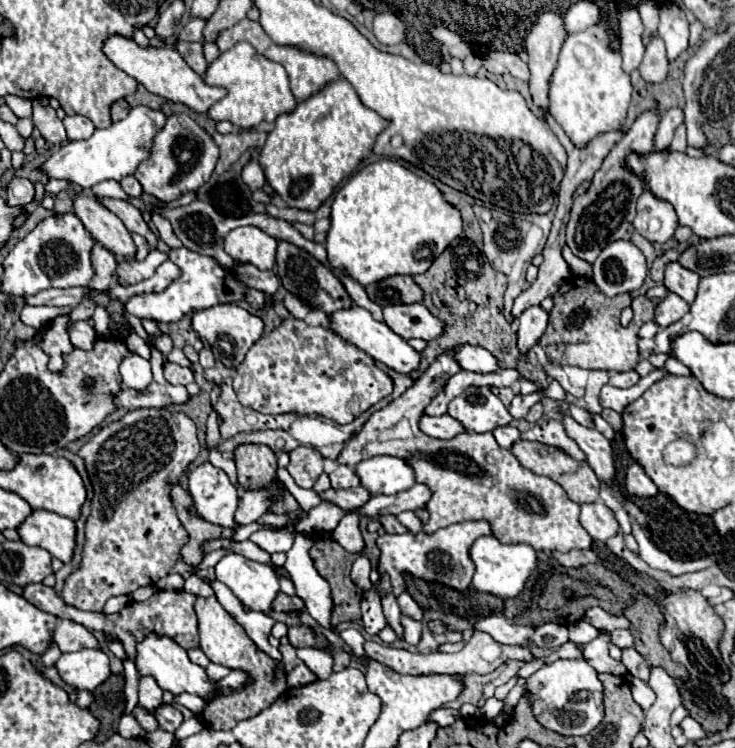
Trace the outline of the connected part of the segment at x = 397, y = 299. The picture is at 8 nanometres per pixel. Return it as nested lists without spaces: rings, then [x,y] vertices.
[[[390,276],[388,280],[368,286],[366,292],[380,306],[424,302],[424,290],[414,282],[412,276]]]

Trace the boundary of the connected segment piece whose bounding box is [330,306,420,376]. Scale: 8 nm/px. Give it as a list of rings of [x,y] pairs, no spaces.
[[[354,306],[350,310],[340,310],[334,312],[330,318],[330,326],[334,332],[338,332],[344,340],[352,342],[354,346],[358,346],[360,350],[364,350],[368,356],[372,356],[376,362],[386,364],[388,368],[396,370],[398,374],[404,376],[414,376],[420,368],[420,352],[416,352],[402,336],[398,336],[396,332],[392,332],[386,322],[378,322],[372,318],[372,314],[360,306]]]

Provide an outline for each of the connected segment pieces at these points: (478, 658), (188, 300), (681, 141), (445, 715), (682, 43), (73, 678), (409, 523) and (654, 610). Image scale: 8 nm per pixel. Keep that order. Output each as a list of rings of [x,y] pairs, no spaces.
[[[474,630],[472,638],[468,640],[468,644],[456,652],[456,654],[446,654],[446,652],[432,652],[432,654],[412,654],[408,650],[396,650],[392,646],[380,646],[372,640],[364,642],[364,652],[368,658],[392,668],[394,672],[398,674],[410,674],[410,676],[428,676],[428,674],[458,674],[458,676],[464,676],[464,674],[490,674],[494,670],[498,670],[502,664],[506,664],[508,660],[520,660],[520,662],[532,662],[536,660],[530,650],[526,648],[520,648],[520,646],[504,646],[504,644],[498,644],[490,634],[486,632],[480,632],[480,630]]]
[[[178,248],[178,250],[170,250],[168,258],[180,266],[180,270],[182,270],[180,280],[174,280],[164,292],[136,294],[136,296],[128,298],[128,302],[126,302],[128,314],[132,314],[140,320],[178,322],[188,312],[204,310],[204,308],[226,304],[226,302],[236,302],[236,300],[248,300],[256,308],[272,304],[270,296],[260,296],[260,292],[248,292],[248,288],[244,288],[244,284],[236,284],[236,276],[232,276],[232,272],[220,268],[216,264],[216,260],[212,260],[208,256],[200,256],[198,252],[192,252],[188,248]]]
[[[680,124],[678,128],[676,128],[676,134],[674,134],[674,140],[672,140],[672,150],[676,150],[676,152],[684,152],[686,150],[686,128],[684,128],[684,124]]]
[[[438,708],[438,710],[432,712],[432,716],[428,716],[428,720],[436,720],[440,726],[450,726],[458,718],[460,718],[458,710],[444,710],[444,708]]]
[[[676,4],[662,6],[658,36],[666,44],[668,60],[676,60],[684,50],[688,50],[688,20]]]
[[[82,648],[78,652],[62,654],[56,662],[60,678],[76,690],[94,690],[110,678],[108,656],[102,650]]]
[[[402,512],[398,516],[401,524],[404,524],[412,534],[417,534],[423,529],[422,520],[414,512]]]
[[[638,594],[634,596],[634,604],[624,610],[624,616],[632,622],[630,632],[634,636],[634,648],[644,656],[648,666],[660,666],[672,678],[686,682],[688,670],[680,662],[674,662],[660,642],[660,626],[664,624],[660,606],[648,596]]]

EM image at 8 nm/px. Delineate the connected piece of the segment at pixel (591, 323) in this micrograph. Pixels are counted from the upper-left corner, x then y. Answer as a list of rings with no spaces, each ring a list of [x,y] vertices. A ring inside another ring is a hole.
[[[572,276],[560,292],[556,292],[554,298],[554,310],[550,312],[550,322],[540,338],[540,346],[546,352],[548,360],[560,364],[560,366],[578,366],[578,368],[590,368],[590,370],[616,370],[616,372],[628,372],[638,362],[638,330],[642,324],[652,320],[654,302],[650,302],[646,296],[630,298],[630,294],[608,298],[604,296],[596,284],[592,284],[590,278]],[[632,306],[634,318],[624,328],[620,324],[620,312]]]

